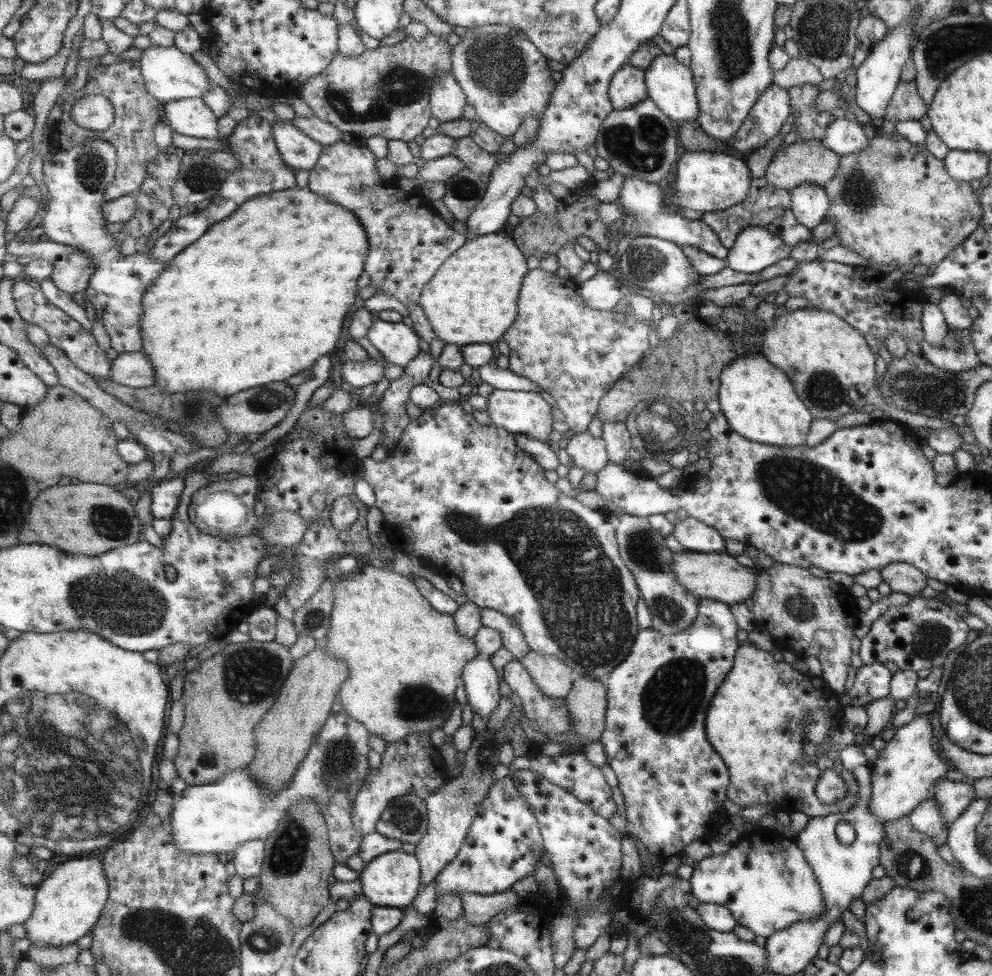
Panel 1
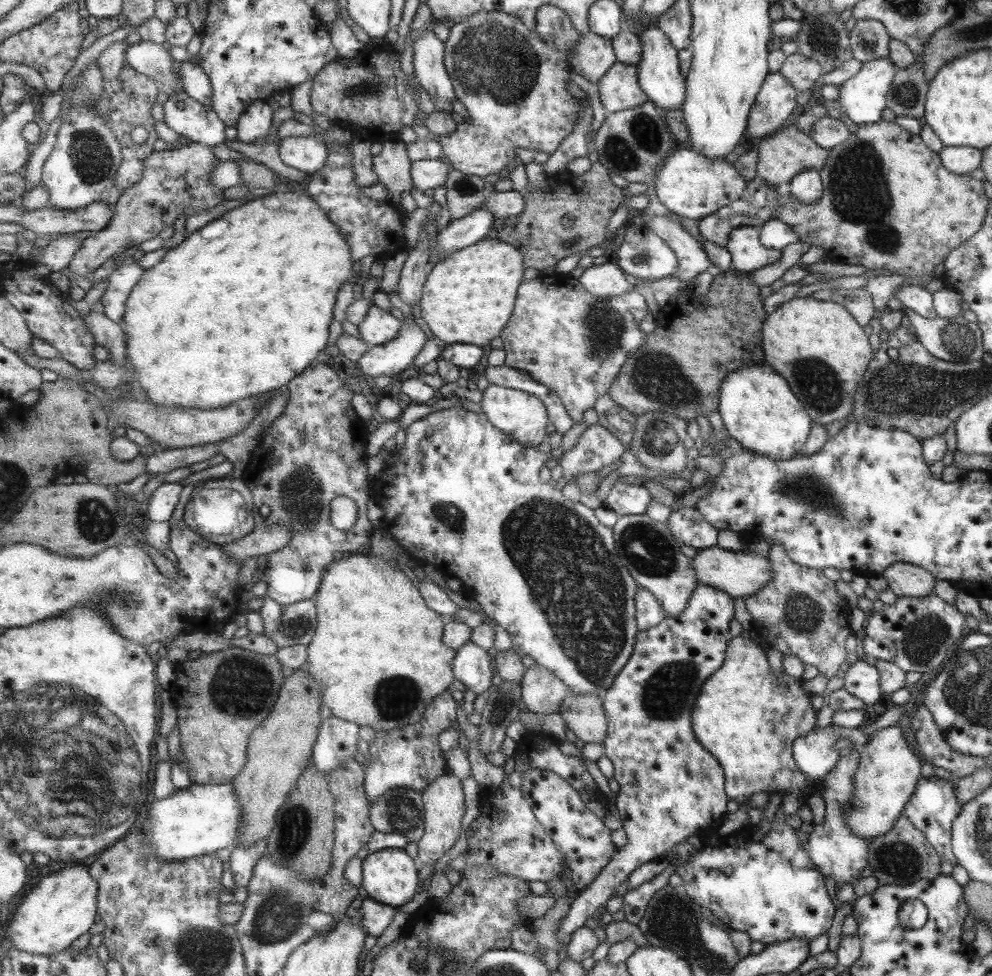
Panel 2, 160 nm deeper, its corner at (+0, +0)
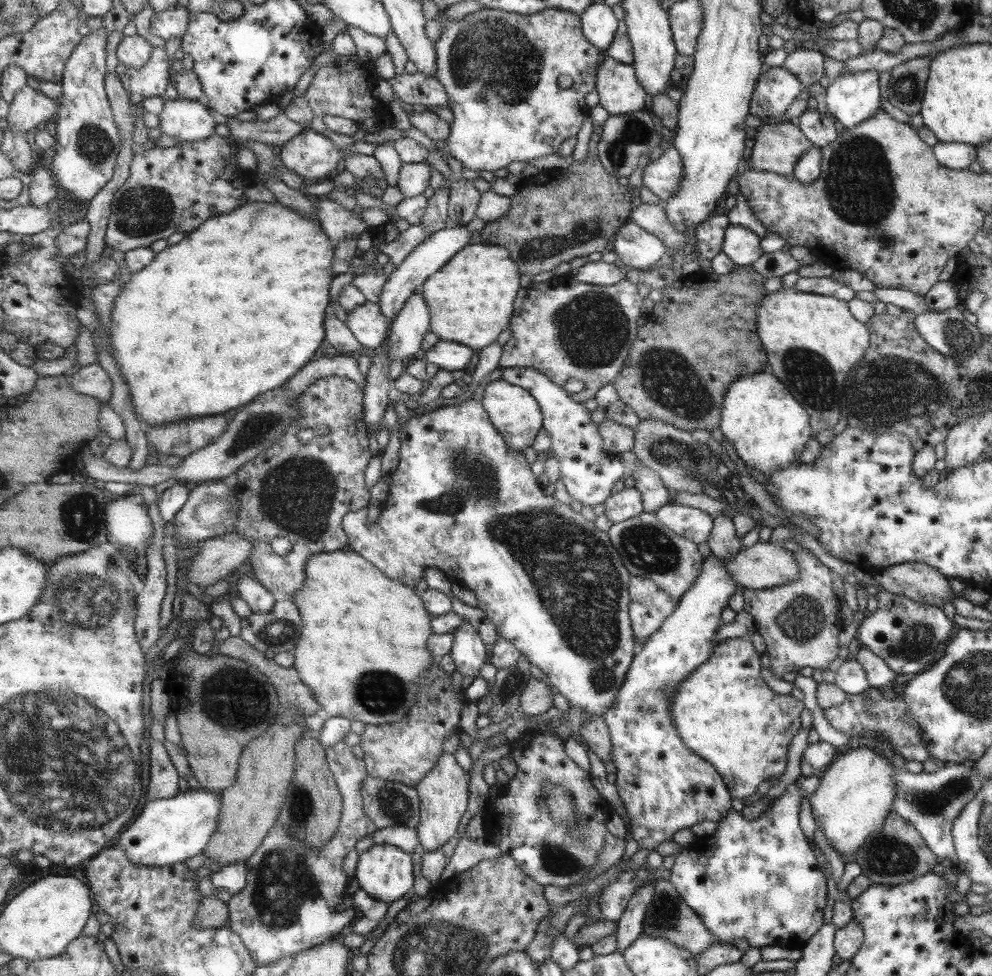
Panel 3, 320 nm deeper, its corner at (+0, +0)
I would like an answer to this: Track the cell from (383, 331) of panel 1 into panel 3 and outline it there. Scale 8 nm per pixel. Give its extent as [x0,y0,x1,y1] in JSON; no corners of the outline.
[346,301,393,351]

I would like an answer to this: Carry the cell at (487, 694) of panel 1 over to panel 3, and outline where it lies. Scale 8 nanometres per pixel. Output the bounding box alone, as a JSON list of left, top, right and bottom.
[450,621,490,677]

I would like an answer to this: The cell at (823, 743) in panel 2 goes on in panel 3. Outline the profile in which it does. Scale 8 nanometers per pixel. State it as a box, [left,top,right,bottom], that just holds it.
[669,781,827,949]

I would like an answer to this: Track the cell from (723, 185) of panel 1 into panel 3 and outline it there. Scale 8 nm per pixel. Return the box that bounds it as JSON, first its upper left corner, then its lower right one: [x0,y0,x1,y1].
[641,146,682,203]

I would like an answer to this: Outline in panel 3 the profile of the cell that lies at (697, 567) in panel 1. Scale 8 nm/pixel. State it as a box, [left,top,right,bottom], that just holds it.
[722,541,800,589]

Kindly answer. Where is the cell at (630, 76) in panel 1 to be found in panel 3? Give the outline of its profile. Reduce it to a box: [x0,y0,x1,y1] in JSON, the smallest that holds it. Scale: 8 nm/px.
[596,56,649,116]

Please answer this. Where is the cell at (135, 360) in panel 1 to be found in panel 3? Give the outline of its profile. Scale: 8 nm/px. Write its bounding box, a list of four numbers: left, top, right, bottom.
[69,362,114,404]

